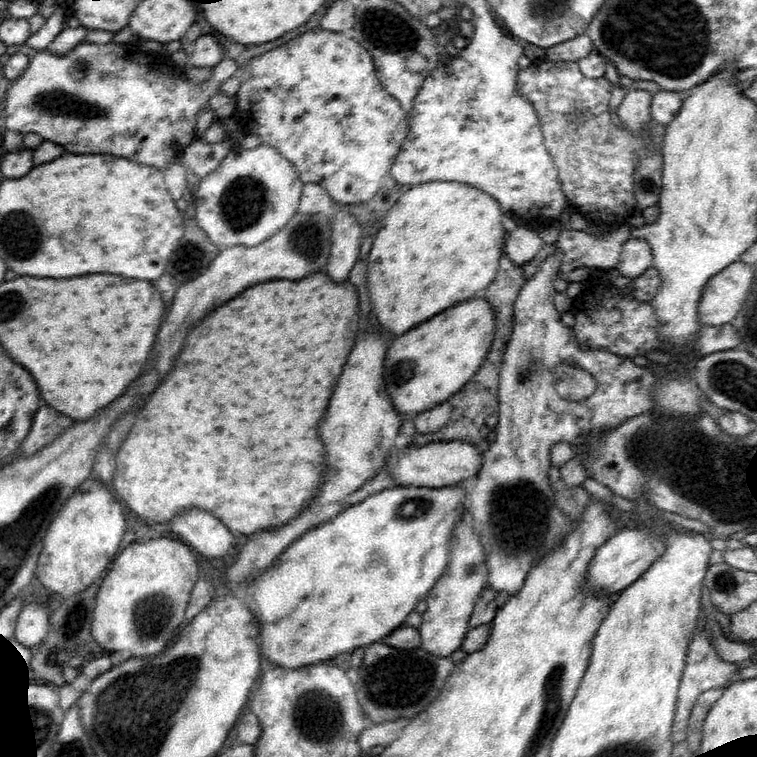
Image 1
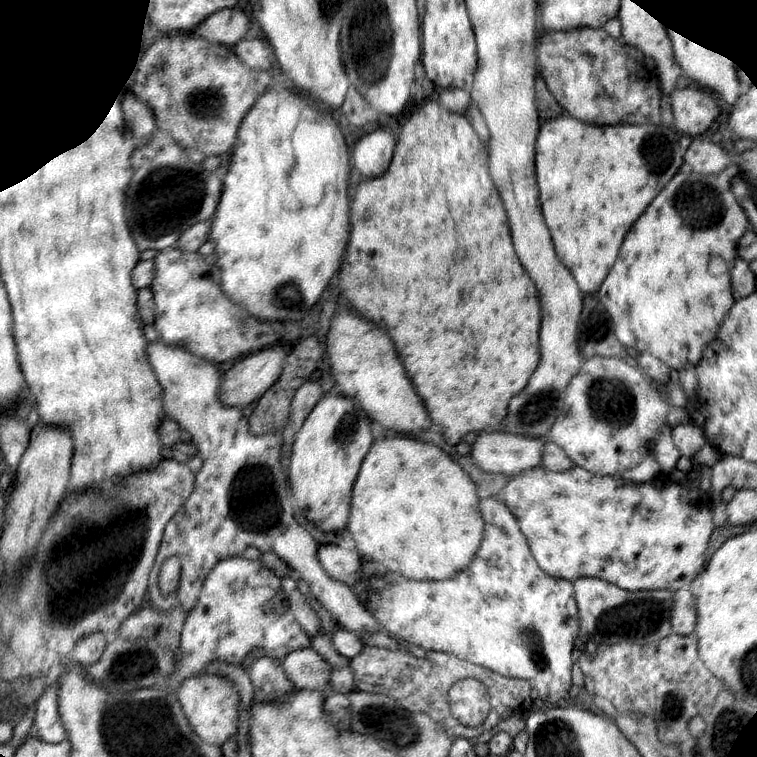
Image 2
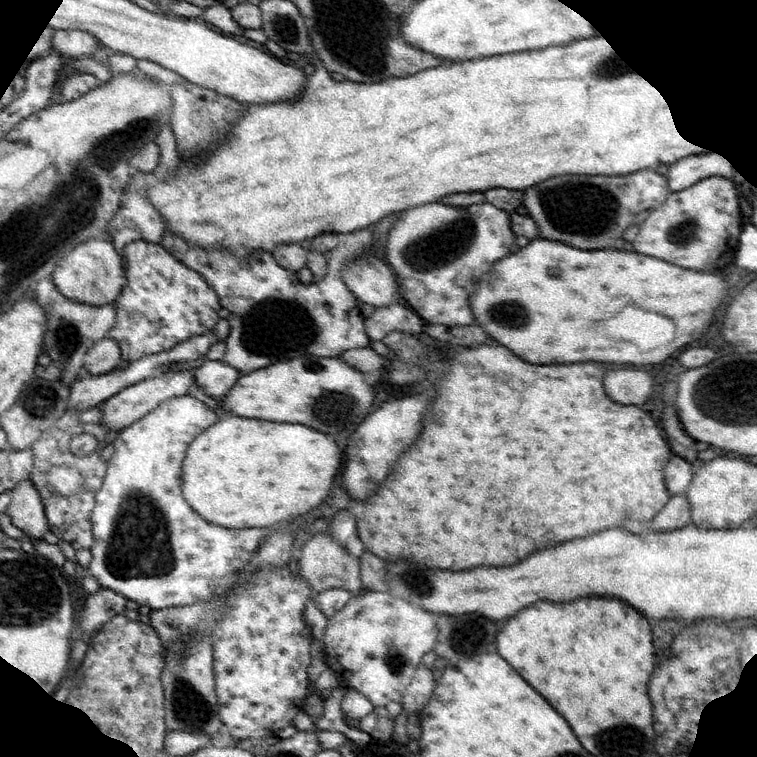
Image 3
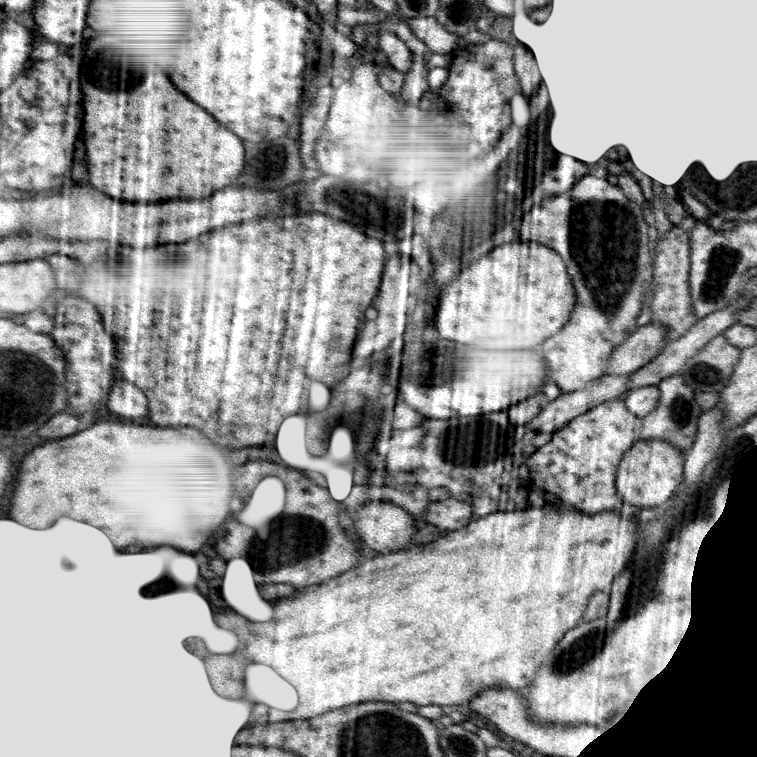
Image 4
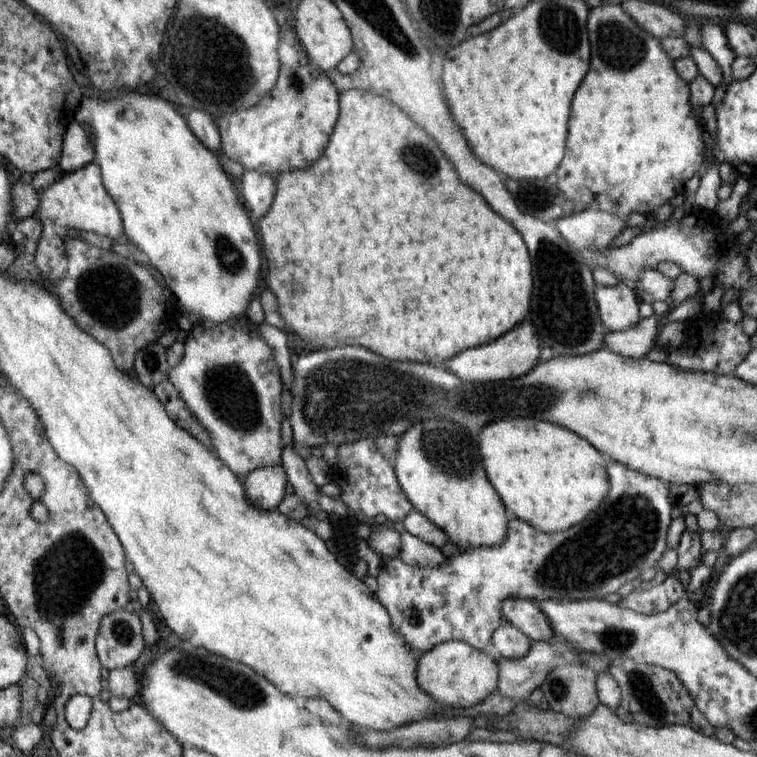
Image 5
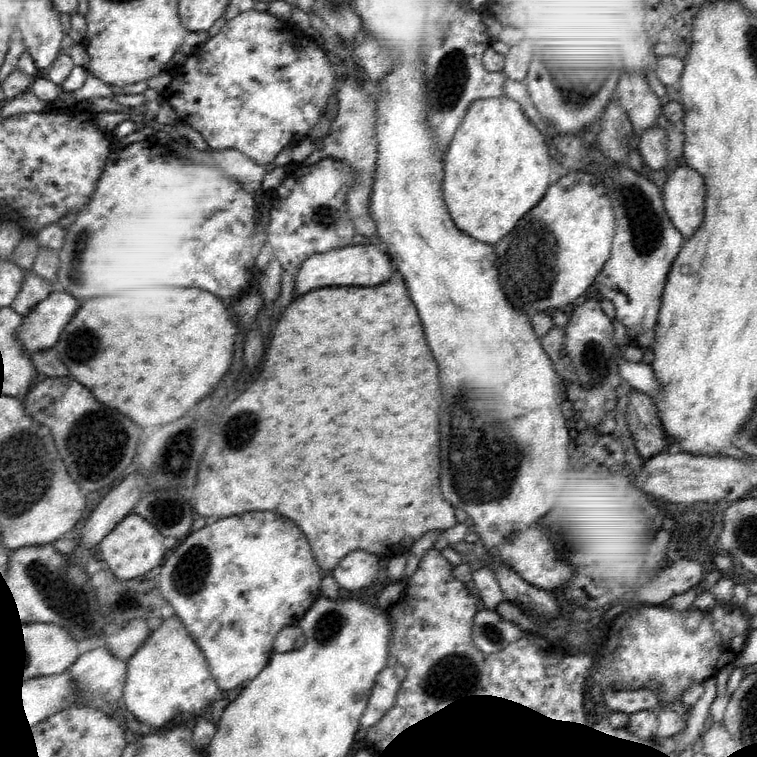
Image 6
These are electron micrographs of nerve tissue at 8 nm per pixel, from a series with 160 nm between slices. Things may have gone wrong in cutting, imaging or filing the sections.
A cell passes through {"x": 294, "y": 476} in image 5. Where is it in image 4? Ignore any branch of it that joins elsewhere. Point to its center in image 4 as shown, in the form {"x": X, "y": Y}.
{"x": 450, "y": 514}

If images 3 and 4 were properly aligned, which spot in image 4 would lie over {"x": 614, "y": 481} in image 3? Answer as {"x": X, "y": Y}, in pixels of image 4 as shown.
{"x": 134, "y": 291}

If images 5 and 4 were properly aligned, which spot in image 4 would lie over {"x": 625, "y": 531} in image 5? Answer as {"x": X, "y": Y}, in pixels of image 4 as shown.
{"x": 608, "y": 254}

